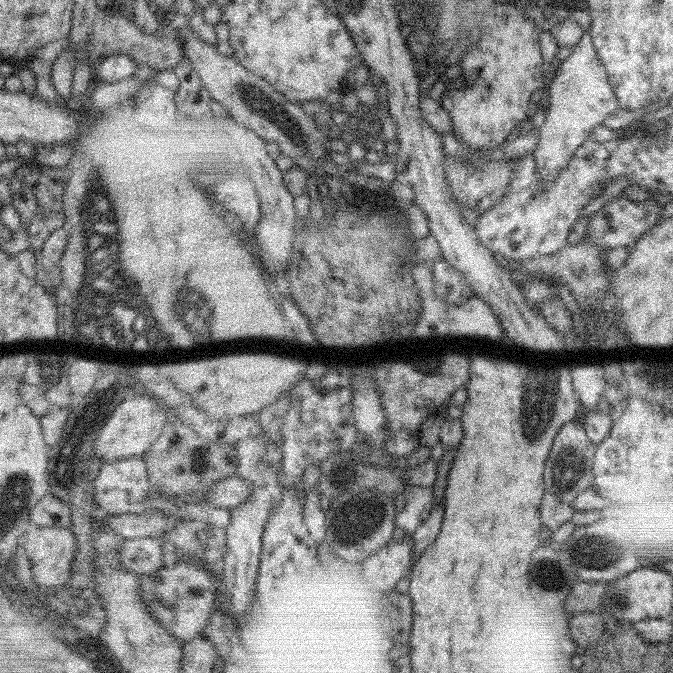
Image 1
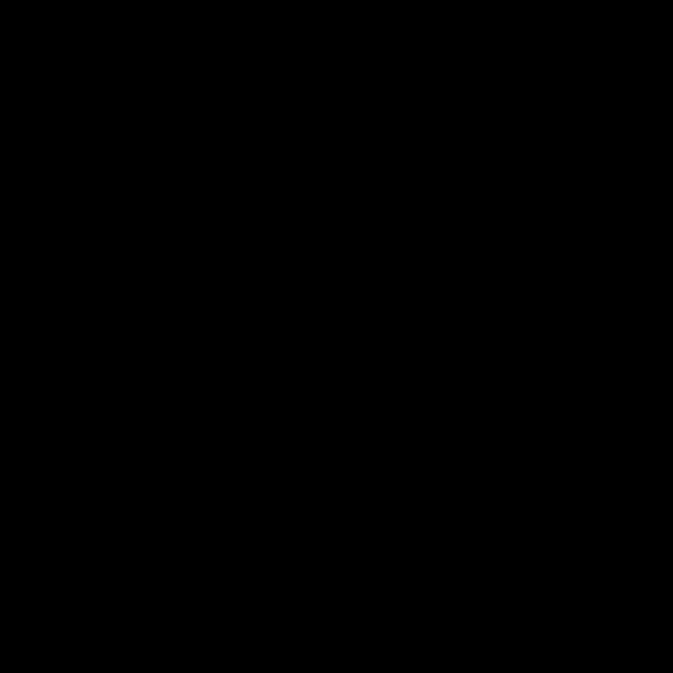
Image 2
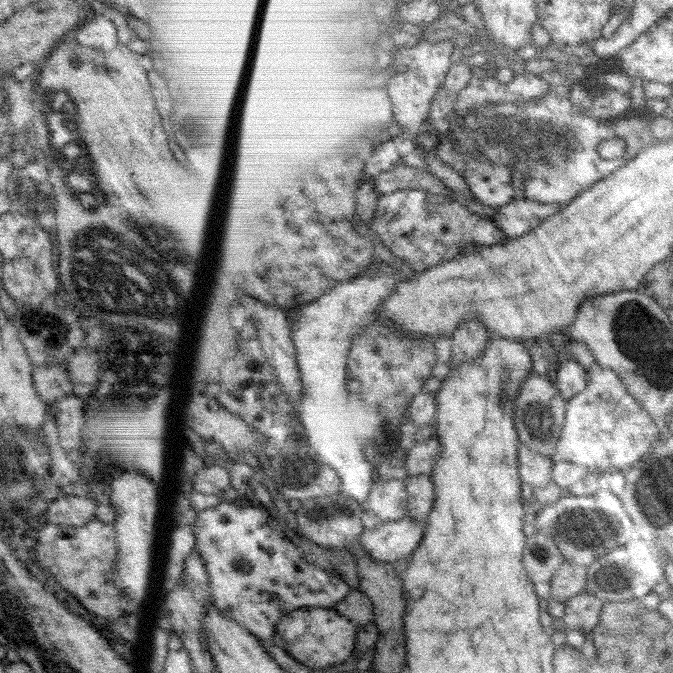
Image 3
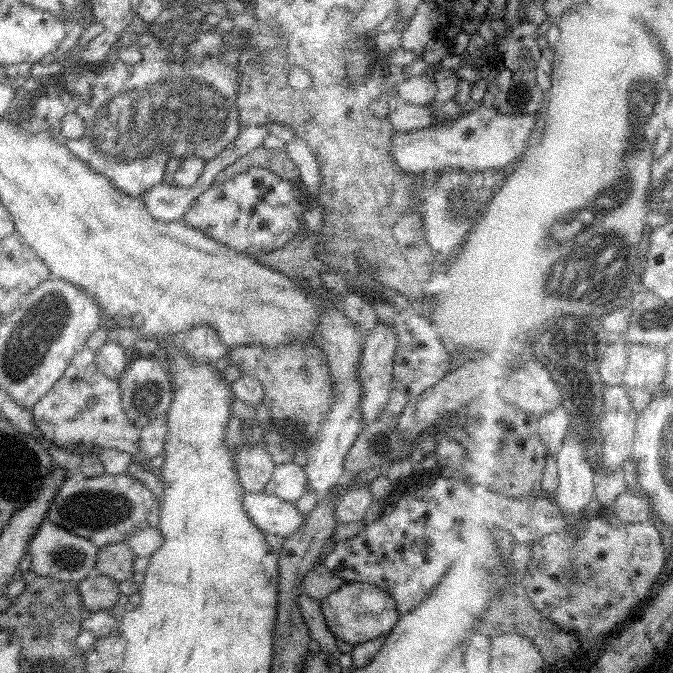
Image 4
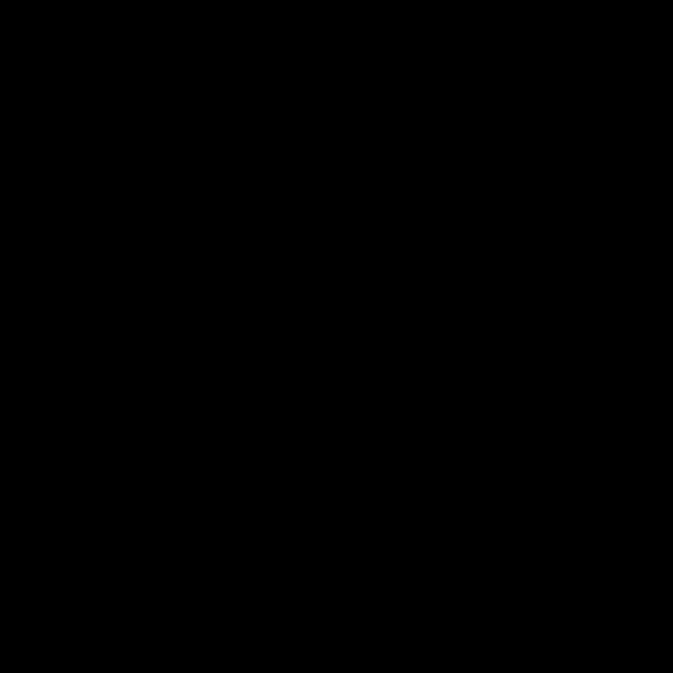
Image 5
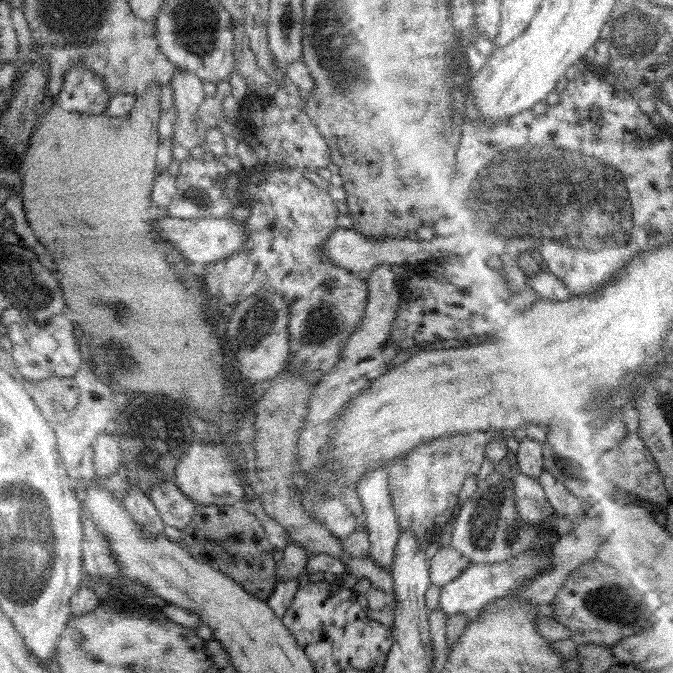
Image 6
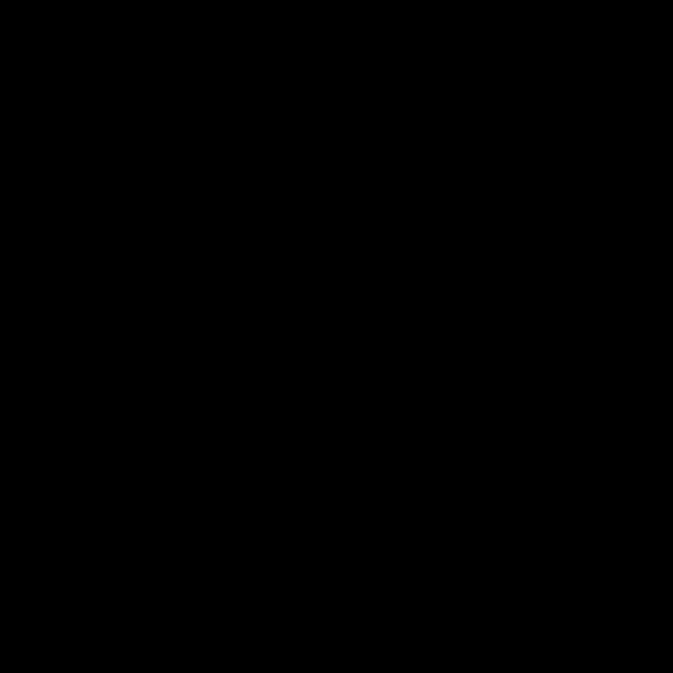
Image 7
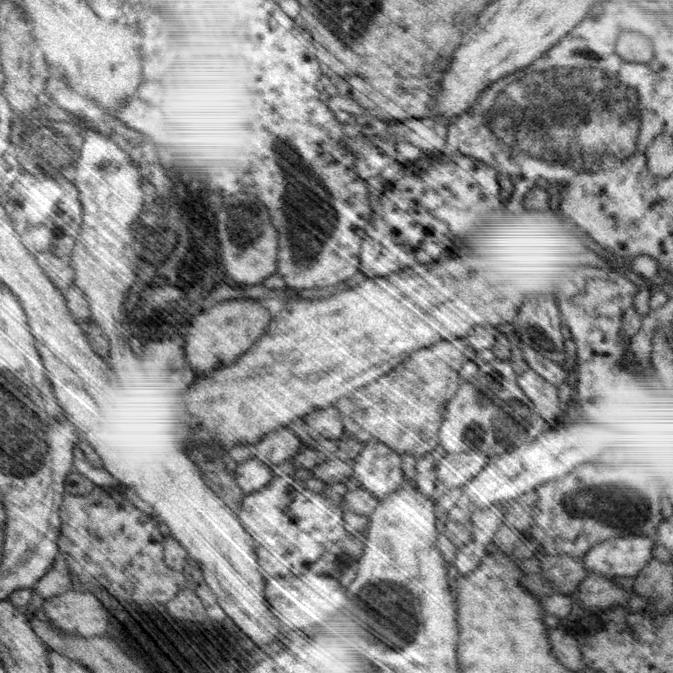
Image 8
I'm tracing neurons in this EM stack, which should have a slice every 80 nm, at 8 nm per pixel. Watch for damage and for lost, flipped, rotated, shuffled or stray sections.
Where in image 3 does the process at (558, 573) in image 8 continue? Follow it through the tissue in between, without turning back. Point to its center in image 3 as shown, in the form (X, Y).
(571, 579)

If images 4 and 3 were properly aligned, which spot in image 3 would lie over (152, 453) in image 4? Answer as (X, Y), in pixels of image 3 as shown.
(527, 472)

